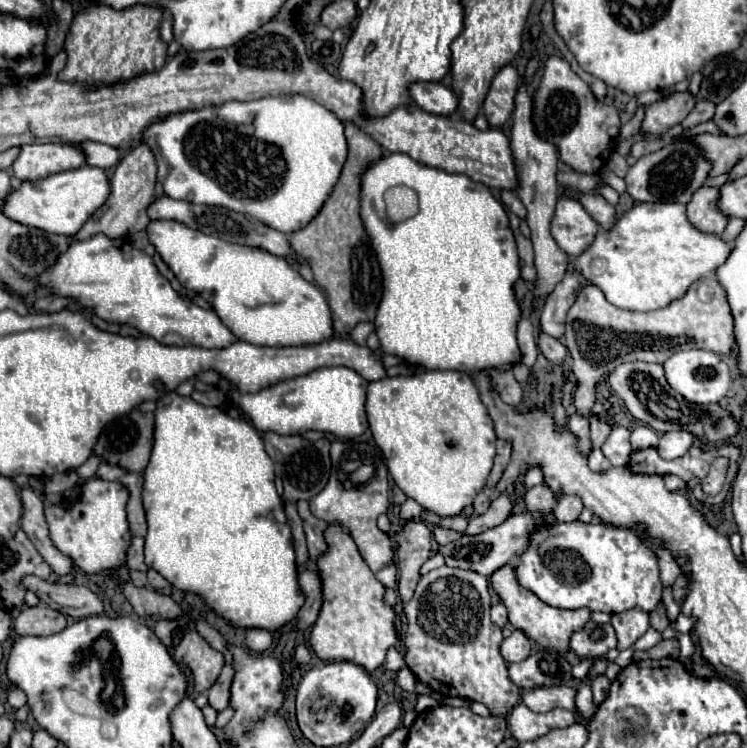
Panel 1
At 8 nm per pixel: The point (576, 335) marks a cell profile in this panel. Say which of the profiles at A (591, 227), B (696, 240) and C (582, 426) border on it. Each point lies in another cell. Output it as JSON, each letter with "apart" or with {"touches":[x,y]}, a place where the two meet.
{"A":"apart","B":{"touches":[651,309]},"C":{"touches":[589,428]}}

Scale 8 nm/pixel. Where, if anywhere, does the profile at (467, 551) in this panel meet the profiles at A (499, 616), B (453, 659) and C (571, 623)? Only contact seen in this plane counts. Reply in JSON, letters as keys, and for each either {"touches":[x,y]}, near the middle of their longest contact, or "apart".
{"A":"apart","B":{"touches":[466,569]},"C":{"touches":[500,567]}}

